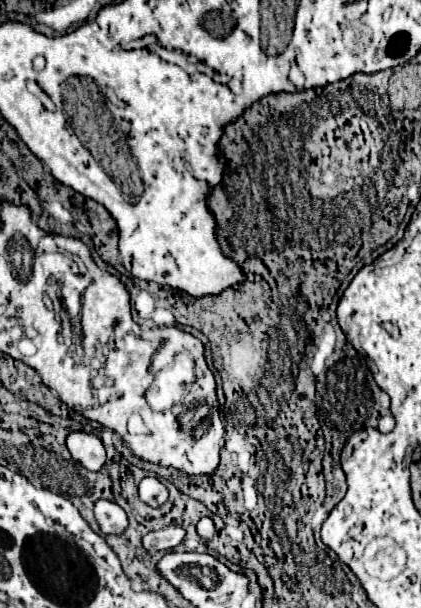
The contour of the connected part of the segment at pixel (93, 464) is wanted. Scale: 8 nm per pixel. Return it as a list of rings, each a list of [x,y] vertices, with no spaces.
[[[71,432],[67,436],[67,448],[69,448],[73,460],[83,464],[87,470],[97,472],[105,464],[105,448],[95,434]]]

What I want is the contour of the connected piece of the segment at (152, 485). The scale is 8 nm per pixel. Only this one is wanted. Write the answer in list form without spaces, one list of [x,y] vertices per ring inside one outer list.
[[[143,478],[139,482],[139,498],[151,508],[163,506],[167,502],[167,496],[169,496],[167,488],[157,478]]]

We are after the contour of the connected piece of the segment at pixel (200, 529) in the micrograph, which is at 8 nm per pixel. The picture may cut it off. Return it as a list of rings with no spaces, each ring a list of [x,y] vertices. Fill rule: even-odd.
[[[201,518],[197,522],[197,534],[205,540],[211,540],[213,538],[213,520],[211,518]]]

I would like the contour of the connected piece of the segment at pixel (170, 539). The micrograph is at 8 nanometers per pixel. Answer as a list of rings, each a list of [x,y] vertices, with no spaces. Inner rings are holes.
[[[167,526],[167,528],[161,528],[157,532],[149,532],[143,536],[143,548],[147,552],[157,552],[157,550],[171,550],[175,548],[177,544],[183,542],[183,536],[185,536],[185,530],[181,526]]]

